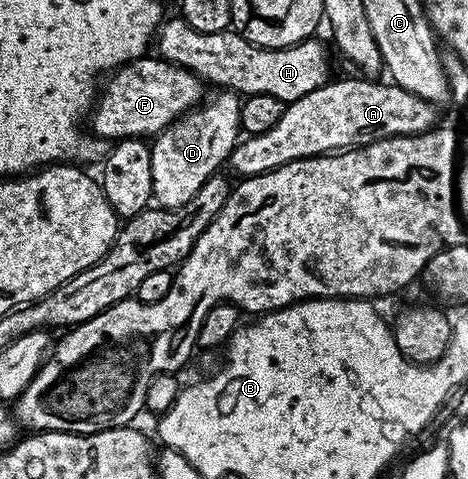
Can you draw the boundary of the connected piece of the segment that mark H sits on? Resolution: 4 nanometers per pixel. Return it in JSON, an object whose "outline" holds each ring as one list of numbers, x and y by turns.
{"outline":[[183,18,175,19,165,19,158,29,159,55,163,59,169,60,171,64,177,64,190,70,195,76,200,77,201,81,207,82,209,85,211,85,210,83,217,84,217,89,231,90,244,96,270,94,279,100,291,102,310,94,310,90,318,90,330,79,328,52,316,41,316,38,292,44,289,48,259,48,258,45,251,44,245,36,241,36,235,30,206,34,202,30,194,30,194,26,190,26]]}

